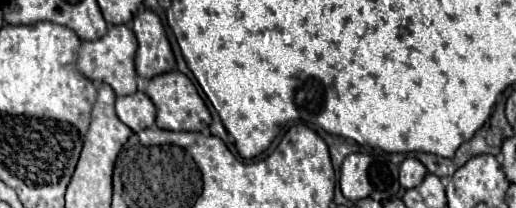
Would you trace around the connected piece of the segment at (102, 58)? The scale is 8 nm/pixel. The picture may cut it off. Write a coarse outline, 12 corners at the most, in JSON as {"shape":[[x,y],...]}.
{"shape":[[114,25],[78,49],[78,71],[116,95],[136,91],[138,41]]}

